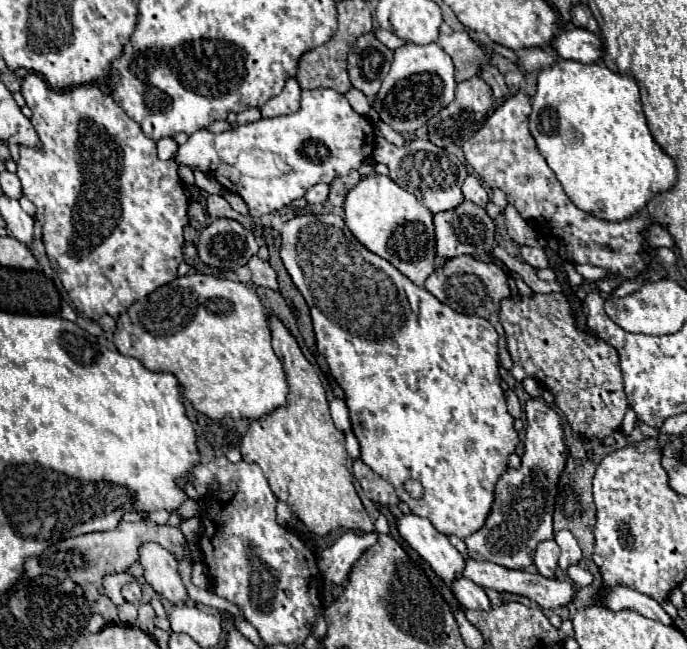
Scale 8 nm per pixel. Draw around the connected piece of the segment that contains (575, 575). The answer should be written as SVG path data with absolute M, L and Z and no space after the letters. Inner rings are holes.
M579 565L570 566L566 573L574 584L580 588L590 585L594 579L592 574L582 569ZM586 575L588 575L588 577L586 577Z

